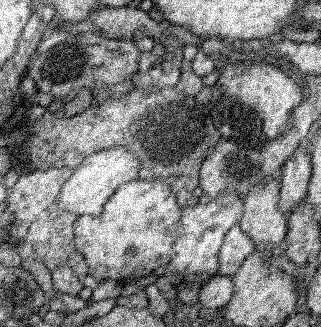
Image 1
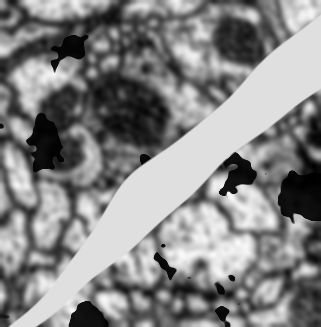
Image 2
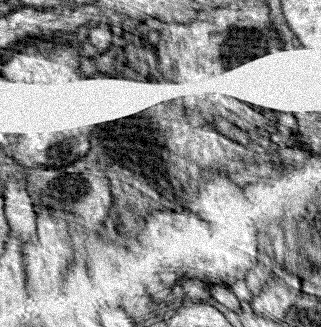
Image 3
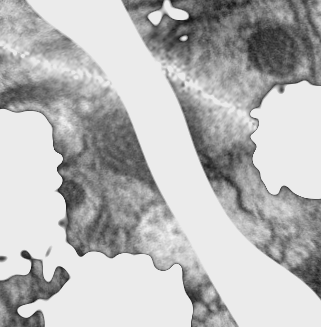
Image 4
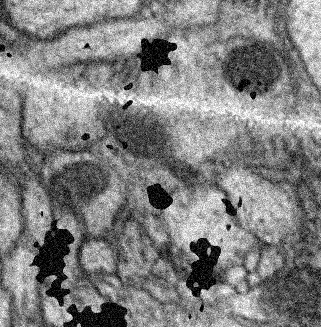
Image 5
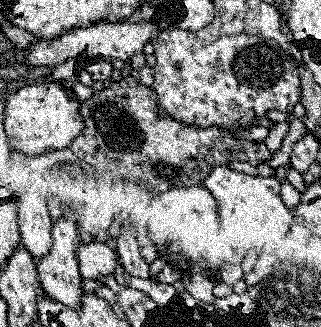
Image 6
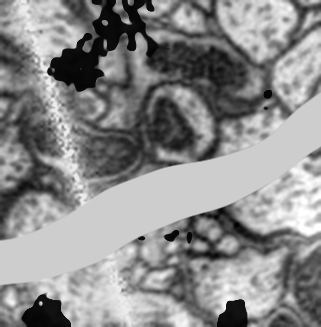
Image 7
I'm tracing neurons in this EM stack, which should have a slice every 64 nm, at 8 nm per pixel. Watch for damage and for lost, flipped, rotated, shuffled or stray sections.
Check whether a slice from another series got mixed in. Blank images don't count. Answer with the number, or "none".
7

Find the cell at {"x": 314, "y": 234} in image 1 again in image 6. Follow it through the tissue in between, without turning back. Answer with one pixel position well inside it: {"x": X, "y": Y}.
{"x": 18, "y": 283}

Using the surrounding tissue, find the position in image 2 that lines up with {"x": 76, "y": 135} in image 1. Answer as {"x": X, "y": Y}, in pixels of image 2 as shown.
{"x": 258, "y": 153}

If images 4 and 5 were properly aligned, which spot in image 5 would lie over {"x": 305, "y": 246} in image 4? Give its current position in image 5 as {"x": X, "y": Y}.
{"x": 283, "y": 254}

